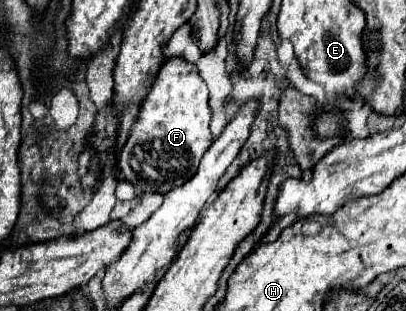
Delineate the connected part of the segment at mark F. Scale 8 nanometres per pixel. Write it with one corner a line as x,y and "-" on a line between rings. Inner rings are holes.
183,57
167,59
155,85
143,99
131,137
121,151
119,167
125,179
143,193
157,191
163,195
189,181
197,173
199,161
213,141
209,133
211,109
207,101
209,91
197,67

